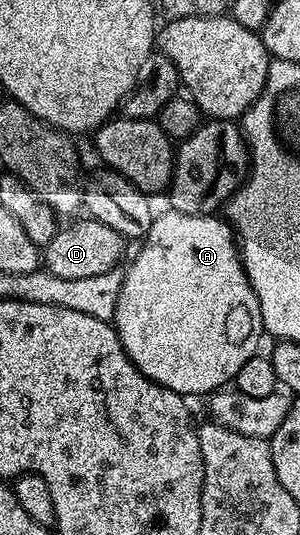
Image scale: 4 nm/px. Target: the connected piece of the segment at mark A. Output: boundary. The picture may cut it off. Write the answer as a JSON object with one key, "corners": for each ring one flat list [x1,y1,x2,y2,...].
{"corners":[[165,209,165,212,158,214,153,220,151,229,145,234,145,238,140,240,137,256,129,263,129,268,124,268,121,277,121,288,119,297,115,305,115,313,112,317,112,324,117,329,117,336,127,353,131,357,134,365,143,372,151,381,171,389,176,395,192,397,192,395,202,395,208,397,222,389,228,388,236,380,239,369,243,369,243,364,258,354,261,343,261,335,265,331,263,317,259,309,259,299,255,297,255,289,251,289,249,278,245,272,245,266,241,264,241,252,237,246,237,240,233,234,232,227,224,218,216,214,192,215,191,213,179,213,172,209]]}

